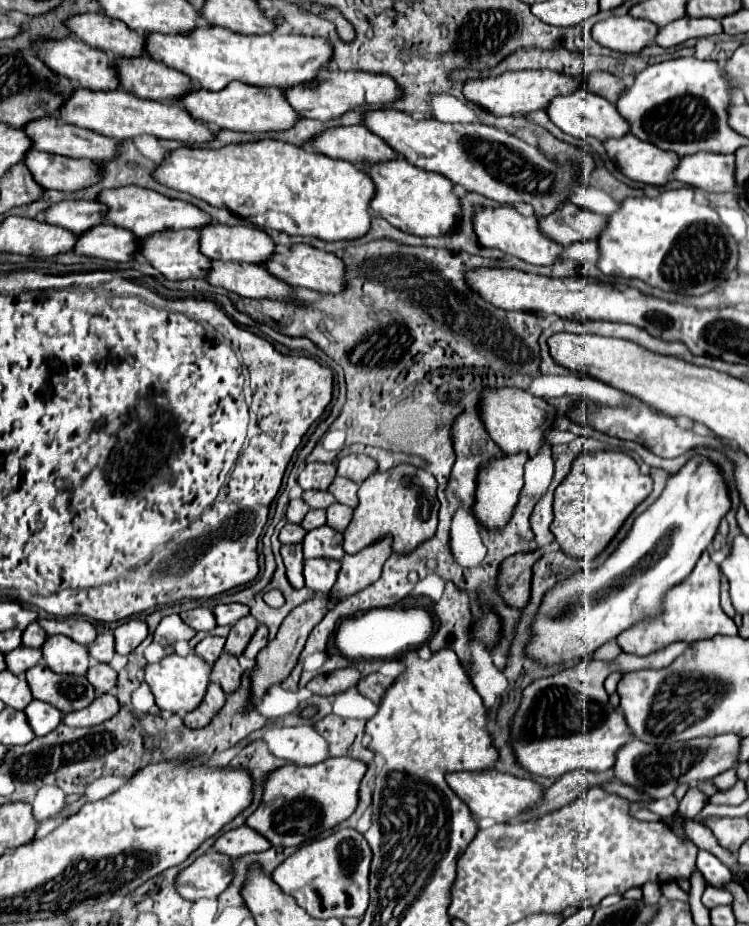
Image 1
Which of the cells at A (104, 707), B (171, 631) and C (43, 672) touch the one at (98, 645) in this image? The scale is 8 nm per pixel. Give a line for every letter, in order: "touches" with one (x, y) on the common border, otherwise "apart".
A: apart
B: apart
C: apart

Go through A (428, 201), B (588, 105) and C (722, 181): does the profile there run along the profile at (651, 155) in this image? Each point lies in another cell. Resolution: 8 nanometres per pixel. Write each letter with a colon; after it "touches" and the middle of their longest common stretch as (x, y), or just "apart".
A: apart
B: touches (615, 137)
C: touches (676, 165)

